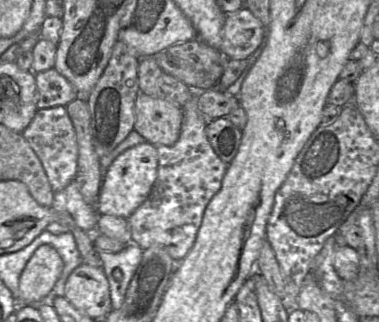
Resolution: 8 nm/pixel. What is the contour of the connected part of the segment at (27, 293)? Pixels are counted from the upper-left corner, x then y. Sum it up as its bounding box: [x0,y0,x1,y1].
[18,246,64,304]

